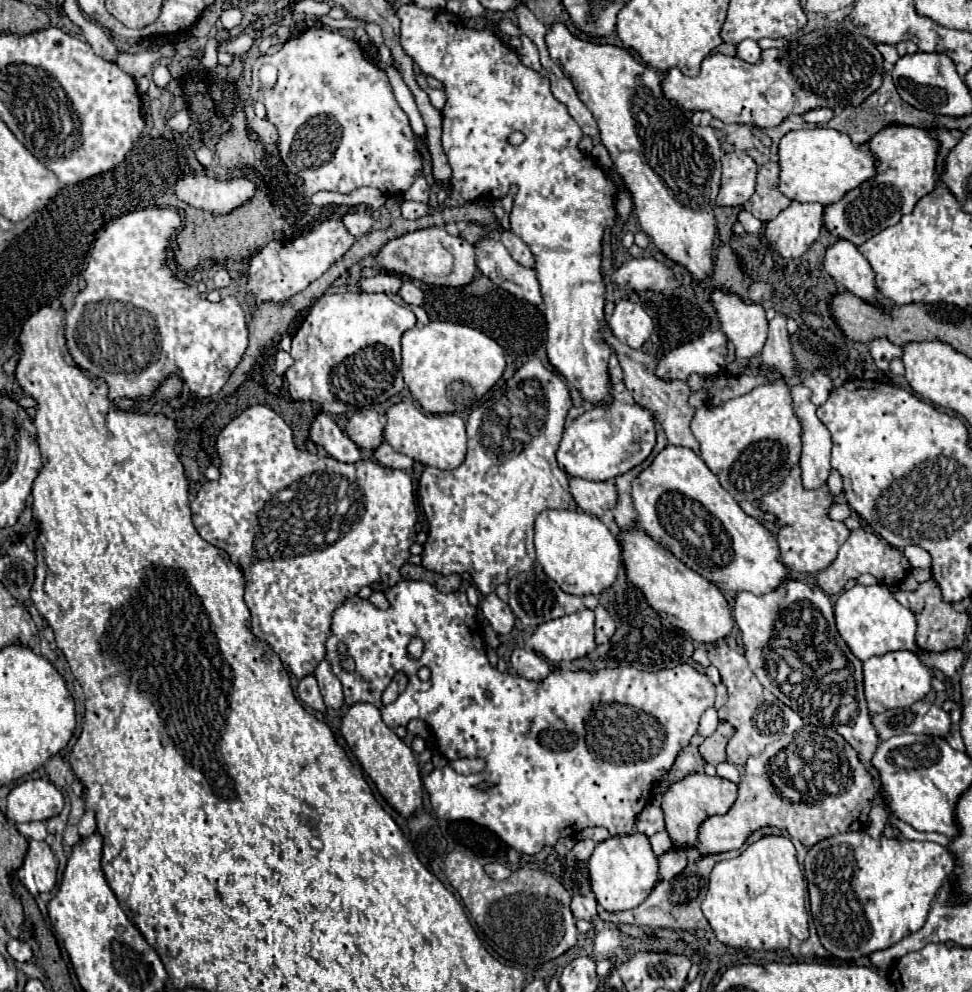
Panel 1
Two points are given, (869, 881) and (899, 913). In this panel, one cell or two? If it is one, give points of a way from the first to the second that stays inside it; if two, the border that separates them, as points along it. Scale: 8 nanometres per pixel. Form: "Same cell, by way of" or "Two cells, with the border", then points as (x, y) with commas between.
Same cell, by way of (898, 889), (897, 913)

